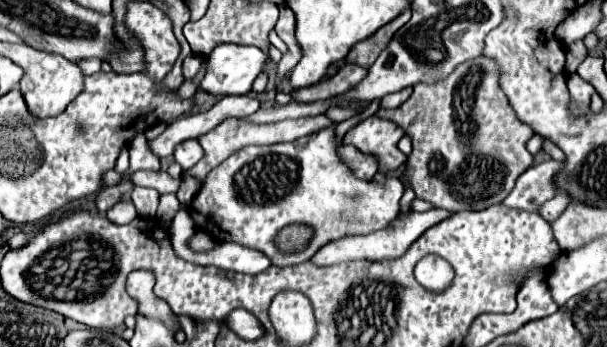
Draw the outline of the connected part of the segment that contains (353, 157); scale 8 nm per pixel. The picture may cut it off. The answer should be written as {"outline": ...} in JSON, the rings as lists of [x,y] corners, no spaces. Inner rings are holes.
{"outline":[[[342,146],[338,150],[338,154],[344,158],[344,164],[354,172],[354,176],[364,178],[364,180],[372,180],[372,176],[378,172],[378,162],[376,158],[370,158],[366,154],[360,154],[358,150],[354,150],[354,146]]]}

